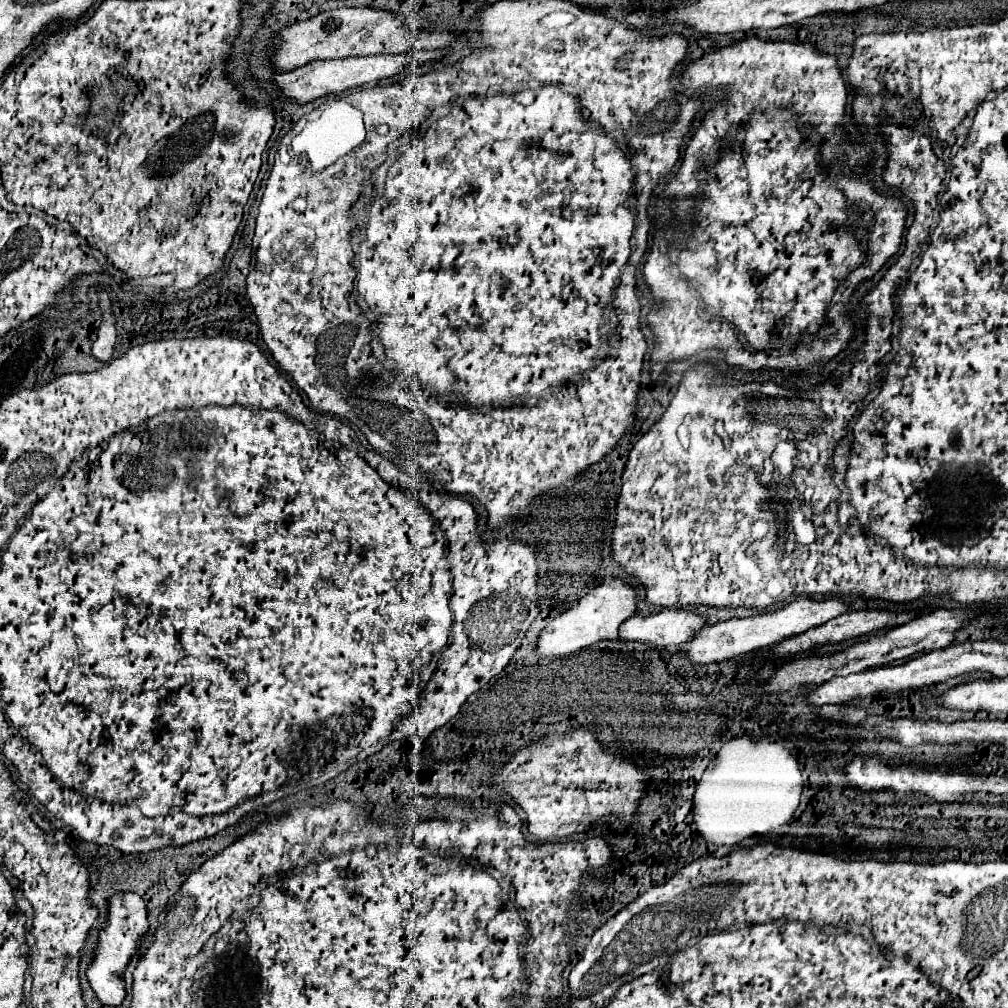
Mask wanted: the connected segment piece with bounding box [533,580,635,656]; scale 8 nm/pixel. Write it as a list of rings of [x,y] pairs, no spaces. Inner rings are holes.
[[[609,580],[603,582],[599,588],[591,590],[587,596],[581,598],[571,610],[563,612],[555,620],[551,620],[539,634],[537,644],[533,652],[537,656],[545,654],[571,654],[579,648],[585,648],[589,644],[595,644],[603,638],[615,640],[617,638],[617,628],[623,620],[635,614],[635,592],[631,590],[629,584],[621,580]]]

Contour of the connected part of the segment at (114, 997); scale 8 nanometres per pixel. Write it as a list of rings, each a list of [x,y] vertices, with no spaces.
[[[115,892],[113,896],[107,898],[107,902],[109,902],[107,924],[99,930],[97,946],[87,966],[87,978],[93,992],[103,1004],[117,1006],[125,998],[125,982],[123,982],[125,966],[137,948],[139,936],[147,930],[147,910],[145,910],[143,898],[135,892]]]

